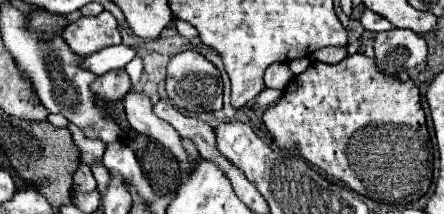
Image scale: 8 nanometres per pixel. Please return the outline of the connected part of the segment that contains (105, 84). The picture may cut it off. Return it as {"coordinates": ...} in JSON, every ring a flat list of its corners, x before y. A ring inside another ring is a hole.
{"coordinates":[[111,70,103,76,99,76,91,84,91,88,99,98,121,100,131,90,131,80,129,80,129,74,125,70]]}

